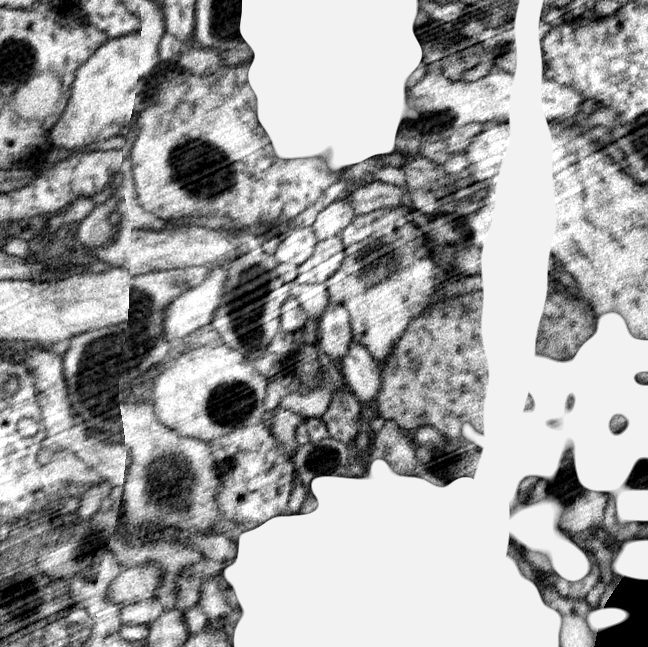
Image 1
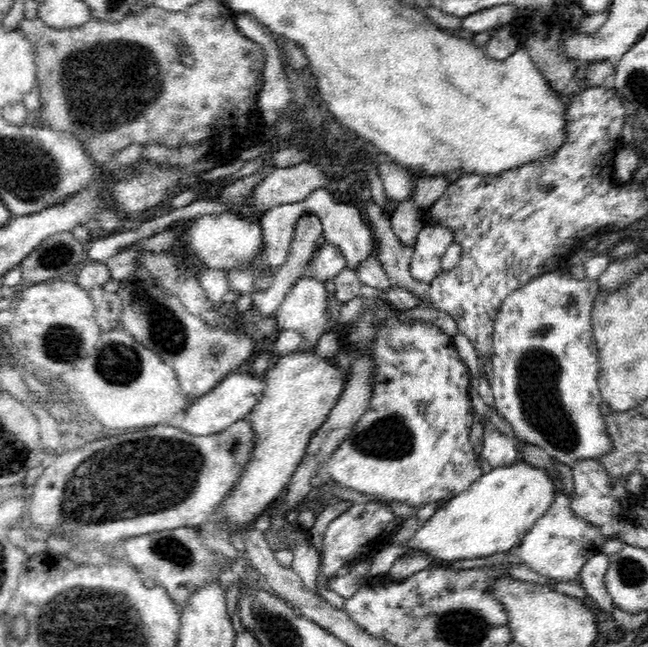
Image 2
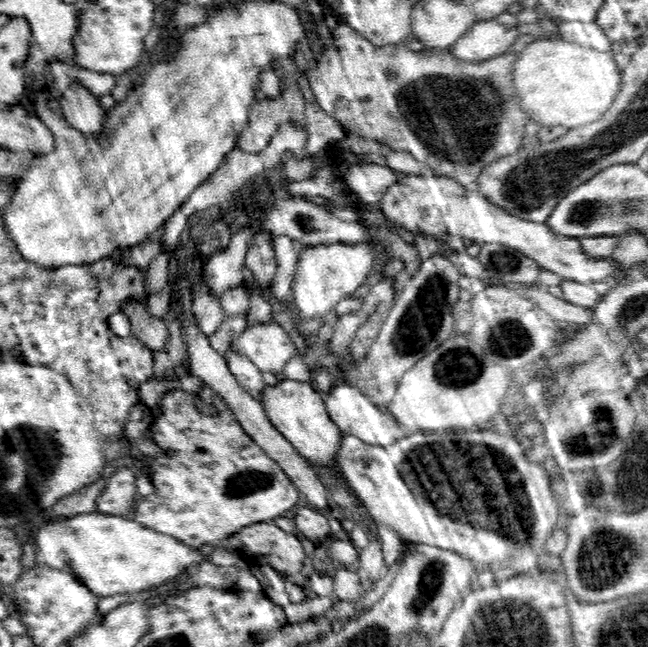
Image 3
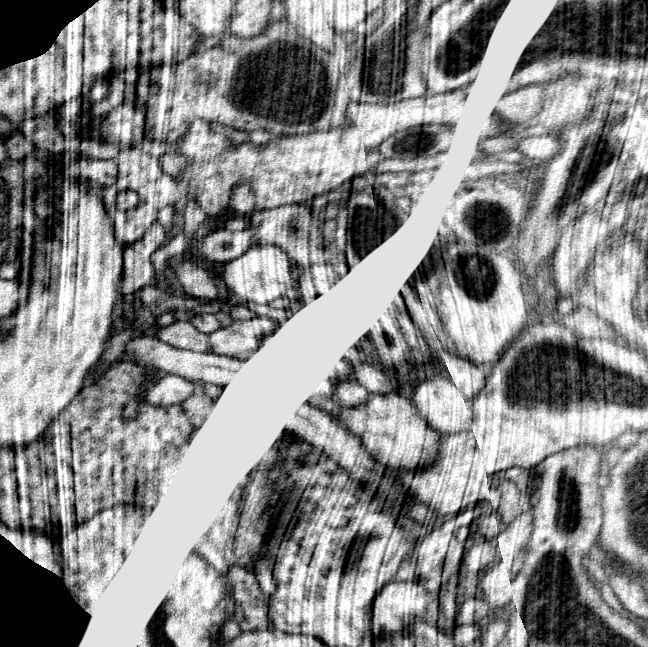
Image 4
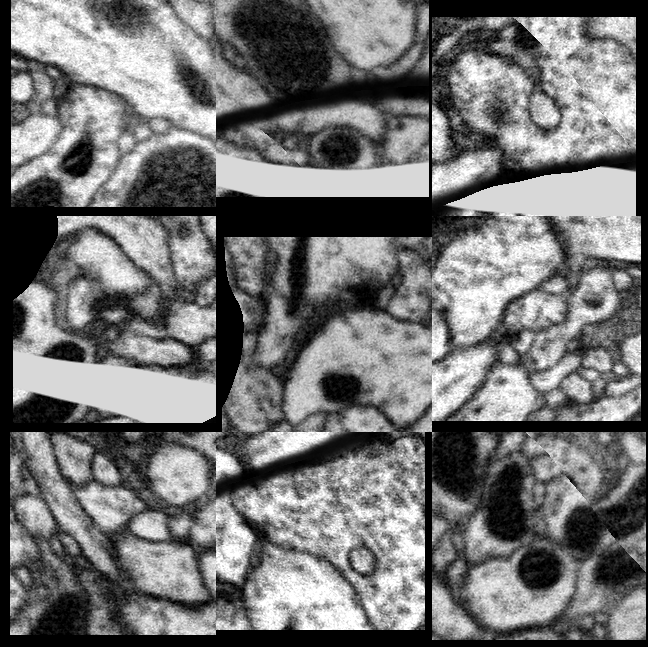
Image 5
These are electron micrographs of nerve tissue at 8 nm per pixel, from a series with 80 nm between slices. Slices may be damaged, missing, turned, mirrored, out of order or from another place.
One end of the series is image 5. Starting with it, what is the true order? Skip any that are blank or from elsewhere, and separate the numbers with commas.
5, 4, 3, 2, 1

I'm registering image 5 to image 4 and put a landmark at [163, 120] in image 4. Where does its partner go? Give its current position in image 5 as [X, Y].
[582, 25]

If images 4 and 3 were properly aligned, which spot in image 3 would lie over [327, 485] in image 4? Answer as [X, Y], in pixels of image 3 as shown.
[229, 431]

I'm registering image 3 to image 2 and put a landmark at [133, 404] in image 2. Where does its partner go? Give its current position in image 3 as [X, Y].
[441, 407]

